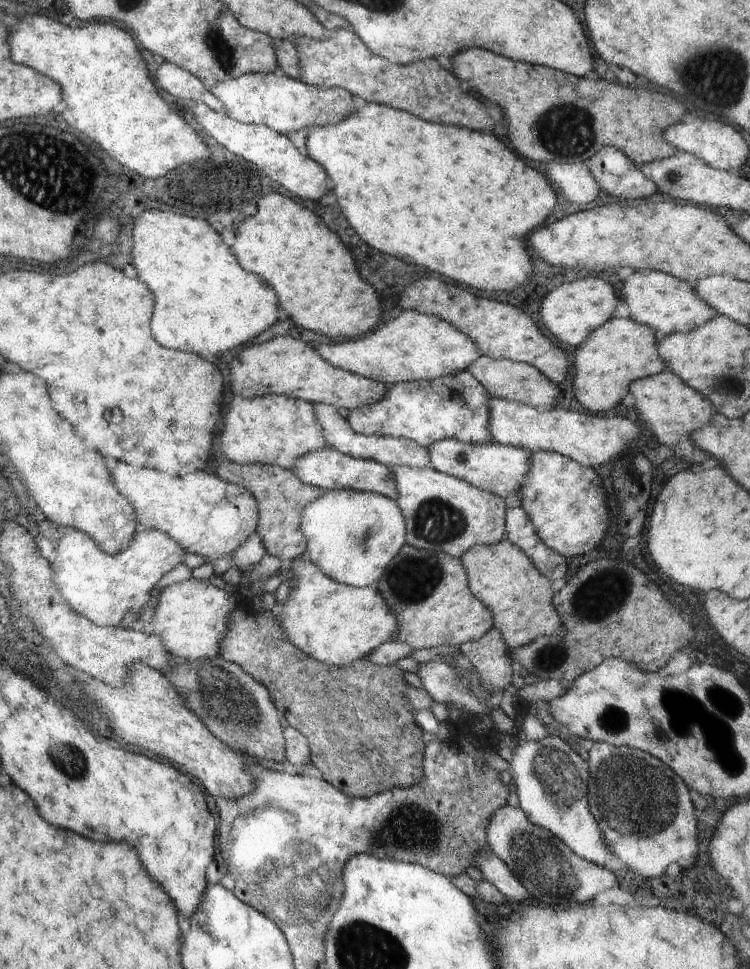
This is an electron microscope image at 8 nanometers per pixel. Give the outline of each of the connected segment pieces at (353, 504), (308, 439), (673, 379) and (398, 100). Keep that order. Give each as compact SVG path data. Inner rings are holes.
M329 490L302 511L302 534L306 540L305 557L328 578L353 587L376 586L392 558L406 544L405 520L395 500L359 490Z
M266 395L256 398L234 396L224 414L220 432L220 452L228 461L240 464L276 465L292 471L302 456L328 448L314 403L286 395Z
M665 369L660 374L642 377L630 384L630 393L634 396L634 408L639 417L652 430L660 445L668 446L674 450L676 458L688 460L690 464L700 464L706 460L704 452L696 448L693 434L704 426L712 425L711 418L717 411L714 404L700 392L696 392L684 384L672 371Z
M352 28L333 30L326 40L298 36L294 44L300 58L300 80L307 85L343 88L367 103L388 104L428 122L456 124L470 130L490 130L500 116L504 118L500 108L479 102L453 72L444 69L436 59L405 65L390 62L372 54Z

